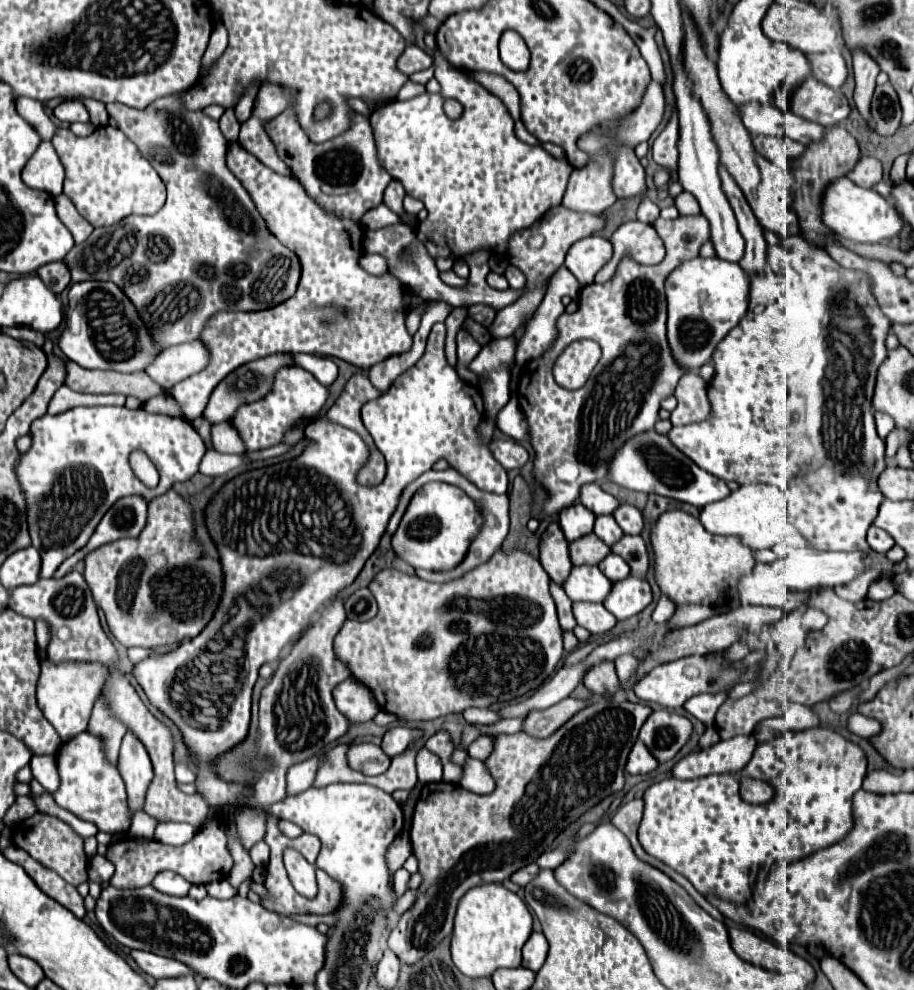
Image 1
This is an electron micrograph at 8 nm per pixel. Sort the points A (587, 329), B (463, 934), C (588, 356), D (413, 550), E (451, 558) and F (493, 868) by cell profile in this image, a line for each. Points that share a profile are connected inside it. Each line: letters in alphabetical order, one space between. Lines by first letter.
A
B
C
D E
F

